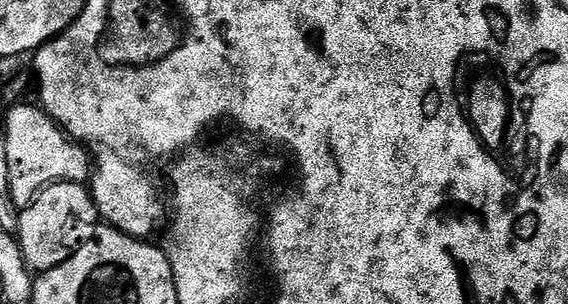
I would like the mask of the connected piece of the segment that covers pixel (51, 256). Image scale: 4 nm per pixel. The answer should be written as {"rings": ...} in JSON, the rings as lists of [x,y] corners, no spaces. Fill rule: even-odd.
{"rings":[[[54,183],[39,194],[29,206],[20,210],[17,238],[28,268],[42,273],[69,257],[84,242],[86,227],[94,228],[100,222],[99,210],[90,190],[81,183]]]}

